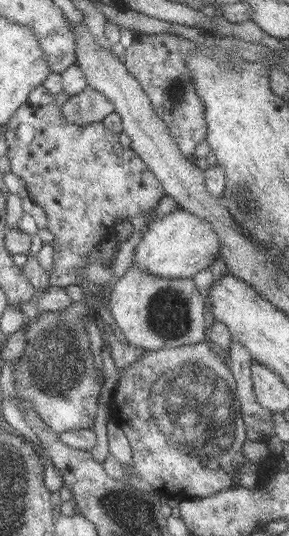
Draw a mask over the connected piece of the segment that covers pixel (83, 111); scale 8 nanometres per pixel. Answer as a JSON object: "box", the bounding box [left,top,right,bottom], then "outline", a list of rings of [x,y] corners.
{"box":[62,86,115,126],"outline":[[[87,86],[82,92],[72,95],[62,105],[64,118],[76,126],[102,122],[104,118],[113,113],[115,113],[115,107],[111,100],[91,86]]]}

